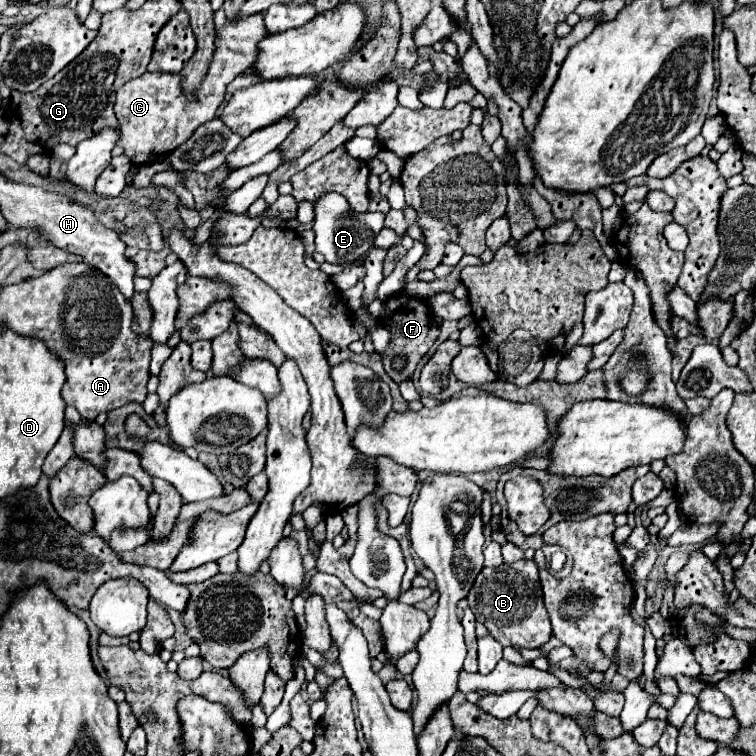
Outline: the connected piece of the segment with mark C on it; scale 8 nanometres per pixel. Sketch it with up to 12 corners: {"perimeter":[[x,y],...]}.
{"perimeter":[[214,14],[208,72],[146,72],[116,90],[118,146],[152,164],[216,116],[226,86],[256,60],[262,14]]}

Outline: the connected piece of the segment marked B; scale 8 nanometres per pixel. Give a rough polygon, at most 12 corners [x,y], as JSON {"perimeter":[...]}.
{"perimeter":[[534,560],[484,568],[470,610],[502,646],[552,636]]}

